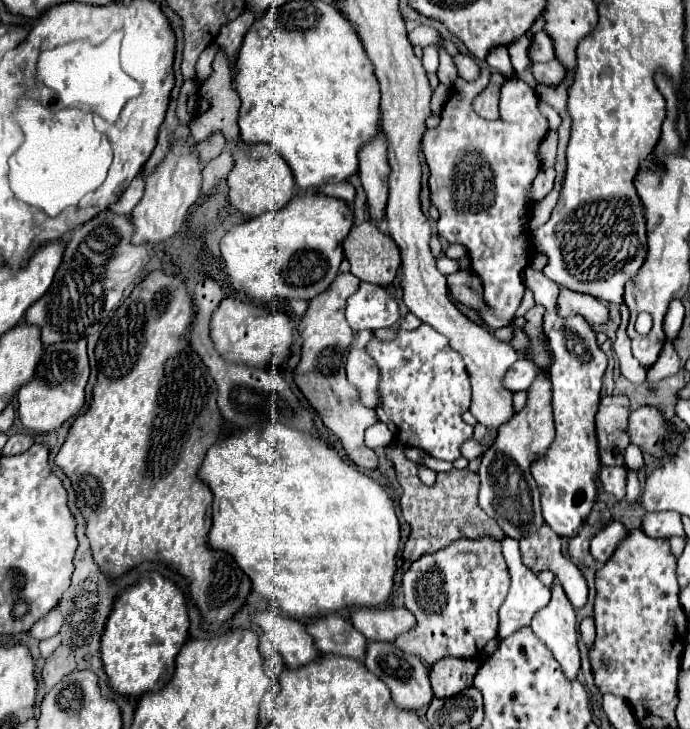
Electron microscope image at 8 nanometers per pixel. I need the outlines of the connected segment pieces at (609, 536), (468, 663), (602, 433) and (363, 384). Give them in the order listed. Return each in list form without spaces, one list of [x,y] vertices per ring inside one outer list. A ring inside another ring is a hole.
[[[610,522],[600,532],[596,532],[596,536],[590,542],[590,554],[592,554],[592,558],[596,562],[600,562],[600,564],[608,562],[608,558],[612,556],[612,552],[620,544],[620,540],[626,536],[626,532],[628,530],[626,530],[626,526],[622,522]]]
[[[446,656],[438,660],[438,664],[430,666],[430,684],[436,698],[450,698],[458,694],[460,690],[468,688],[474,680],[474,674],[478,672],[482,660],[458,660],[454,656]]]
[[[606,396],[600,402],[596,414],[596,438],[598,438],[598,456],[602,466],[622,466],[624,448],[628,446],[626,420],[630,414],[626,396]]]
[[[358,330],[354,336],[354,344],[350,344],[348,362],[346,362],[346,374],[348,380],[358,388],[360,402],[368,408],[380,406],[380,372],[372,360],[372,356],[366,352],[366,344],[372,340],[372,332]]]

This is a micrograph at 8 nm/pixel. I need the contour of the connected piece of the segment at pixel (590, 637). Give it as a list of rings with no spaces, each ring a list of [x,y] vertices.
[[[584,616],[582,622],[580,622],[580,634],[582,634],[582,638],[584,638],[584,642],[586,642],[588,648],[592,646],[595,638],[595,626],[592,618],[594,618],[594,616]]]

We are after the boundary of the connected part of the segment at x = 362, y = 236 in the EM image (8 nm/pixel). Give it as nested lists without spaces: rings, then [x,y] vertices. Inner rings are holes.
[[[372,222],[352,226],[344,240],[344,256],[356,278],[380,286],[390,284],[400,268],[400,248]]]

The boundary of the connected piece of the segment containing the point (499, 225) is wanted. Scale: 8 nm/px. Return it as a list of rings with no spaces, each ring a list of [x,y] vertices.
[[[486,66],[480,68],[480,74],[476,80],[468,82],[460,76],[452,84],[452,94],[446,106],[440,112],[440,122],[436,128],[428,128],[428,132],[422,136],[422,152],[426,158],[426,164],[430,168],[430,202],[438,208],[440,220],[438,220],[438,232],[448,242],[458,242],[466,246],[470,254],[470,268],[478,274],[484,286],[484,304],[486,308],[478,310],[484,324],[492,330],[504,328],[514,320],[514,312],[518,310],[522,296],[524,296],[524,282],[522,282],[522,270],[530,264],[530,240],[526,232],[526,220],[528,220],[528,190],[532,186],[532,180],[536,178],[540,170],[540,158],[538,158],[538,146],[548,132],[546,118],[538,112],[538,96],[536,92],[518,76],[510,76],[504,80],[500,90],[500,118],[498,120],[484,120],[480,118],[472,102],[474,98],[488,86],[490,70]]]

